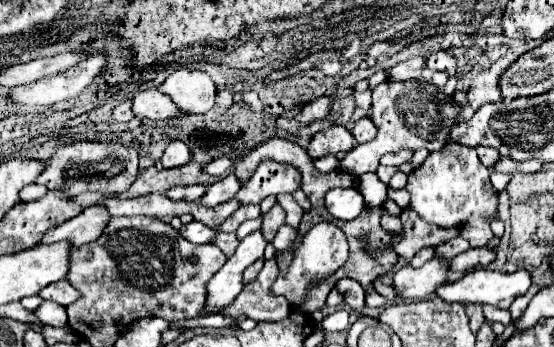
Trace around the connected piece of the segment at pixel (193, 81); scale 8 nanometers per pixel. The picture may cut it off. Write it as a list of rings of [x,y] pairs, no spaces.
[[[174,70],[158,90],[168,94],[184,114],[204,114],[216,102],[216,84],[200,70]]]

